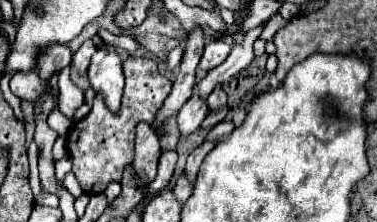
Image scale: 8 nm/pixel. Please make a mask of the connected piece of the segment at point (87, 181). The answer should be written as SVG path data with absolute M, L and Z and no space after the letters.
M127 57L123 63L123 71L127 73L127 87L123 93L123 107L119 115L111 115L103 99L99 99L97 95L89 115L77 121L67 135L67 149L73 159L73 173L81 189L89 195L103 193L111 181L121 181L123 167L133 161L135 125L139 121L147 121L151 125L157 109L163 105L165 97L171 91L171 81L167 75L159 73L157 61L143 57Z

